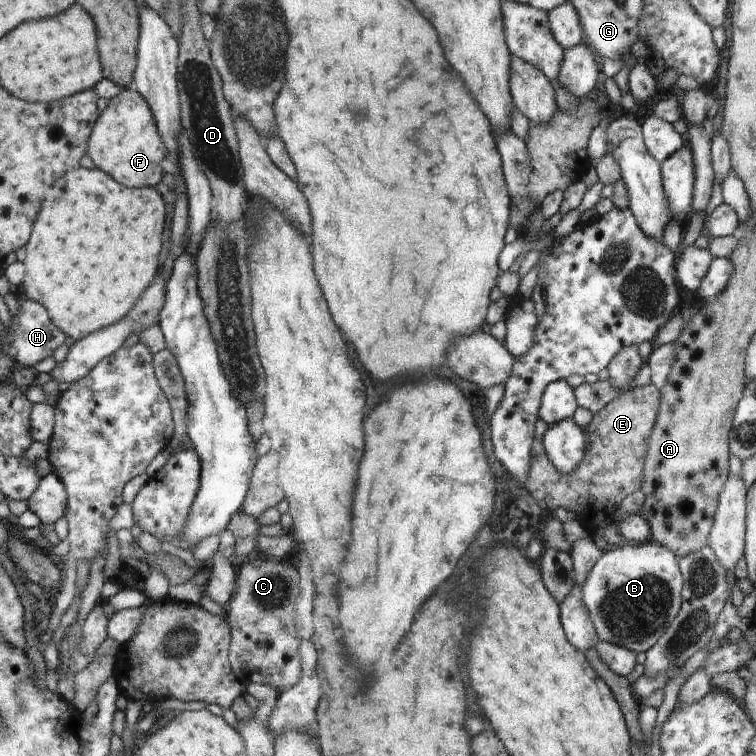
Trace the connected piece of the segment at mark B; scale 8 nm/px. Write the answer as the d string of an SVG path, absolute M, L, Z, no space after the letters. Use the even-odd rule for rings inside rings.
M653 540L636 543L634 546L620 546L602 553L592 569L587 572L584 586L581 587L585 606L592 616L599 640L621 645L632 652L646 652L660 640L681 607L684 580L677 560L671 549Z

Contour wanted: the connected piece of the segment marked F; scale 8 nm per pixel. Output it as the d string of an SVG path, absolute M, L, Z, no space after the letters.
M136 88L123 89L101 114L90 141L89 156L96 166L130 188L156 188L165 171L160 162L166 156L166 146L150 109L149 102Z

